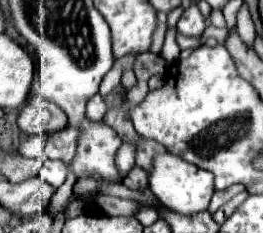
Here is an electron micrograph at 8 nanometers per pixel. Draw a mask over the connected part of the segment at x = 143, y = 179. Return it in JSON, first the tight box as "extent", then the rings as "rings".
{"extent":[122,167,148,191],"rings":[[[134,167],[134,169],[126,175],[126,179],[124,179],[122,183],[124,183],[126,187],[130,187],[130,189],[138,189],[138,191],[142,191],[142,189],[144,189],[144,183],[148,183],[146,171]]]}

